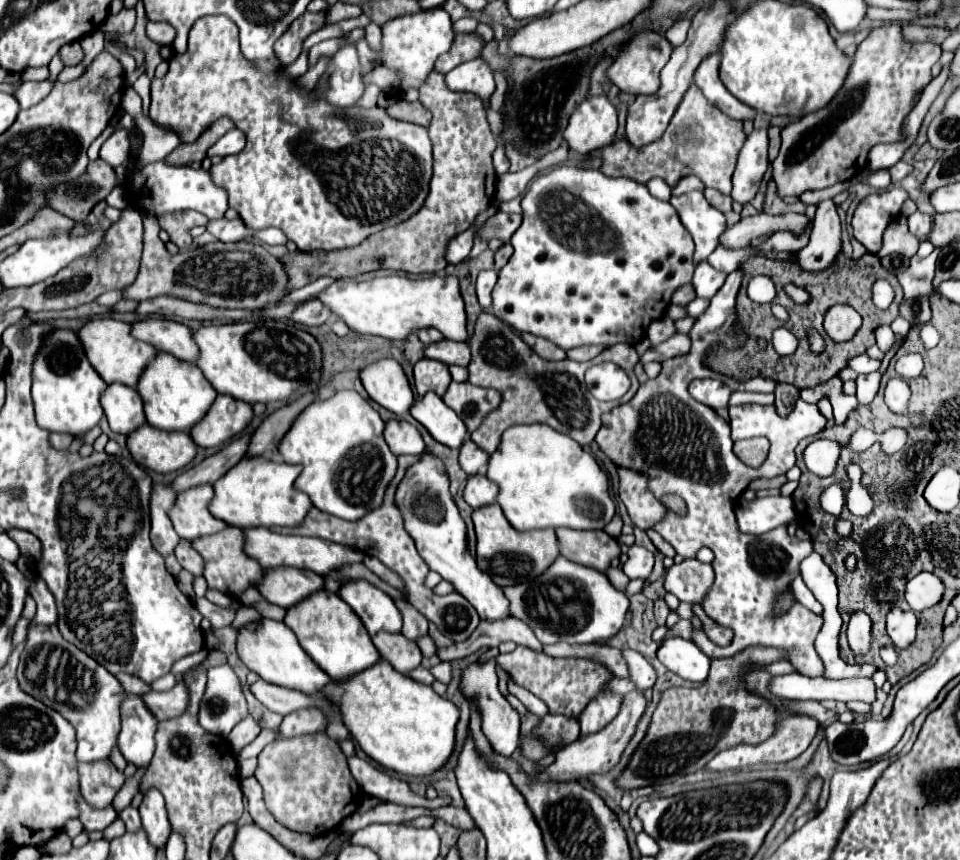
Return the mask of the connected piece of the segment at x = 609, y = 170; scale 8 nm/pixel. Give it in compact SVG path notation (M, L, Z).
M692 85L658 141L638 149L628 143L628 139L616 139L608 147L602 147L602 173L612 177L630 177L638 183L648 183L652 177L662 177L670 187L674 187L680 177L696 175L706 187L714 187L720 193L730 195L732 173L744 137L742 123L720 113L704 99L702 91Z

